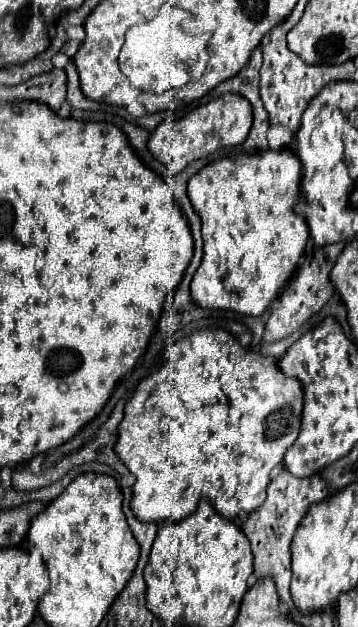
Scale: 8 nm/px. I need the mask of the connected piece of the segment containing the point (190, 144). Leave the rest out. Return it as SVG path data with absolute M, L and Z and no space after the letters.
M223 94L221 98L195 108L191 114L187 114L181 120L164 120L163 124L159 124L159 128L151 134L147 146L149 152L157 160L161 160L171 174L177 174L197 158L209 156L225 146L243 144L251 130L251 124L253 124L253 114L247 98L243 98L241 94Z

